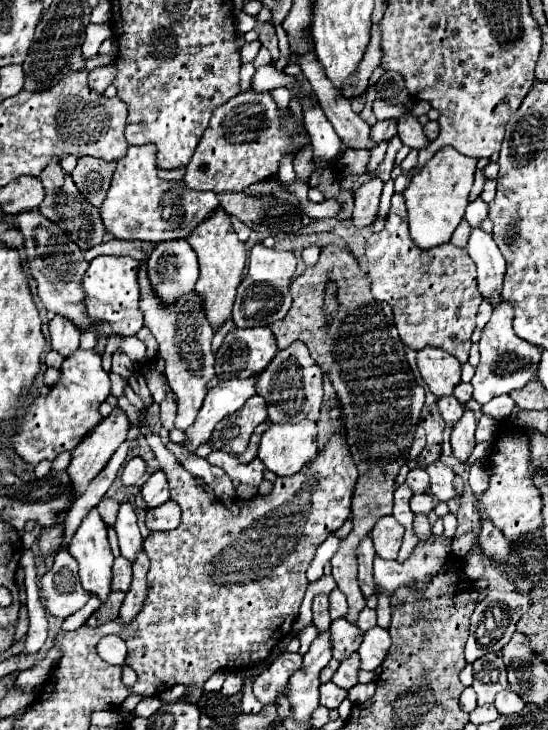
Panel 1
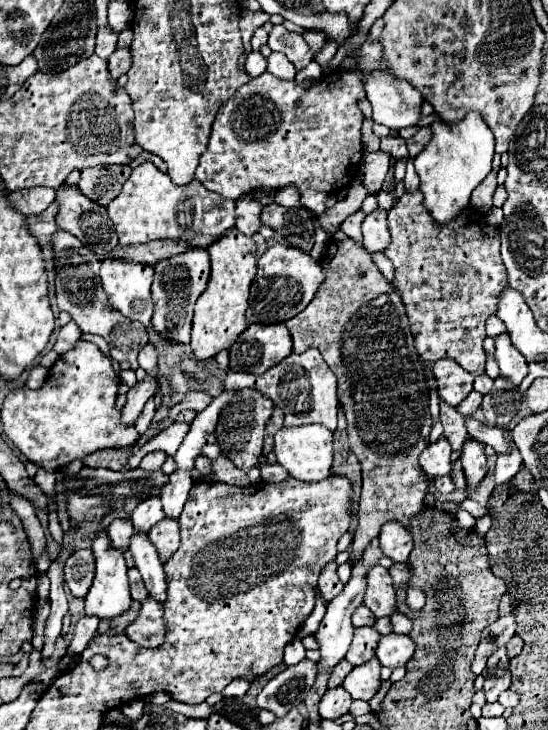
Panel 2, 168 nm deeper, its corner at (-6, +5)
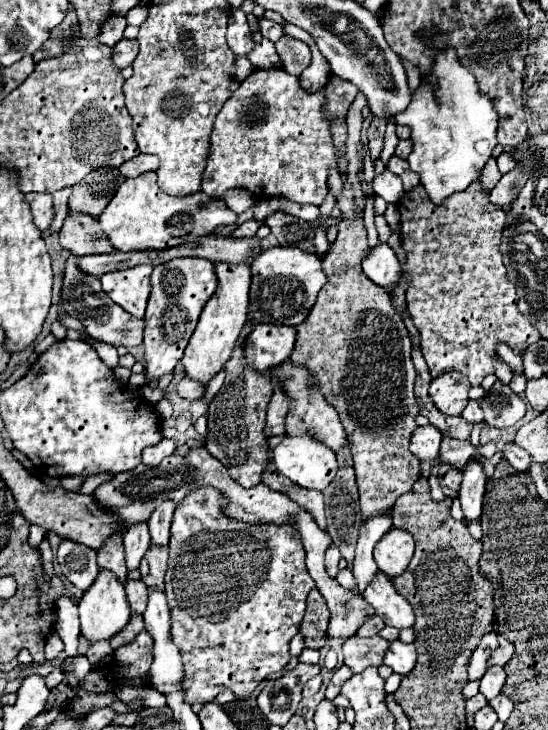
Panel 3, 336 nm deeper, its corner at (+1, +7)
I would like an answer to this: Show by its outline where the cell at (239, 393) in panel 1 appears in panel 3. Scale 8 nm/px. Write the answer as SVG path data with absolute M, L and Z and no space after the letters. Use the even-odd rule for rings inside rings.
M166 499L150 515L148 527L150 527L152 543L156 543L156 545L168 545L168 539L170 539L170 523L172 523L174 509L176 509L176 503L172 499Z

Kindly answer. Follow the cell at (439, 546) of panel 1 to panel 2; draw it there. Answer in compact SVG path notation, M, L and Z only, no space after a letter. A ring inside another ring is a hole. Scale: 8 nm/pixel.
M377 539L371 541L371 545L363 551L363 557L359 557L359 559L360 560L352 567L351 577L344 585L343 591L341 591L333 601L327 603L327 613L325 613L325 617L323 617L323 621L321 621L321 627L319 627L317 635L315 635L317 641L319 641L319 645L321 645L321 649L319 649L321 661L317 663L319 669L331 669L331 667L335 667L335 665L345 657L345 653L347 653L347 649L349 649L349 645L351 645L351 639L353 639L351 613L364 601L367 587L367 573L369 573L371 565L383 565L385 569L389 569L389 567L393 565L393 561L387 559L387 557L381 553Z

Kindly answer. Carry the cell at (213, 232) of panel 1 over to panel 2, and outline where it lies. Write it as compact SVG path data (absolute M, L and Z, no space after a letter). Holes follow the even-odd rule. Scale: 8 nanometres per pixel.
M229 229L207 251L211 255L211 279L195 303L191 331L191 349L197 361L211 361L219 351L229 349L235 343L235 337L243 333L247 327L245 311L249 305L249 287L257 273L255 243L251 237L239 233L237 229Z

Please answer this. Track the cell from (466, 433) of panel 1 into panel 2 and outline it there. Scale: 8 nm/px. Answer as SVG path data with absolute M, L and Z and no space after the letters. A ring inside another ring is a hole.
M469 439L463 445L463 453L461 453L461 463L463 463L463 471L465 471L465 479L467 479L467 487L475 489L483 477L487 475L487 457L483 453L483 443Z

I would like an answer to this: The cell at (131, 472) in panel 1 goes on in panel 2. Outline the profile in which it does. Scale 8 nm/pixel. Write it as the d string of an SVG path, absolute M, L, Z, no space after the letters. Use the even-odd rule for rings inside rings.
M153 451L153 453L149 453L149 455L143 457L143 461L141 461L139 467L141 469L147 469L147 471L157 471L157 469L163 467L165 459L167 459L167 453L165 451Z

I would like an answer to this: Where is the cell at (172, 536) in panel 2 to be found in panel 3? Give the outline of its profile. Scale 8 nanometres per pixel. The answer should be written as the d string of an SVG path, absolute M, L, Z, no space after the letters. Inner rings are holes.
M150 545L140 563L142 581L150 587L164 589L166 561L168 561L168 547L166 545Z

